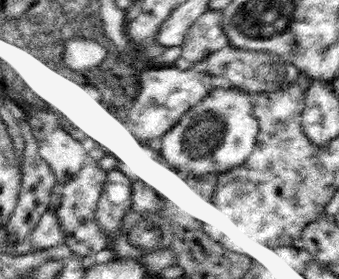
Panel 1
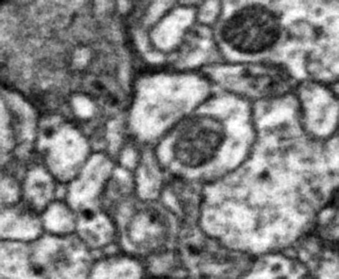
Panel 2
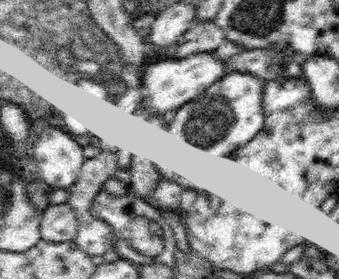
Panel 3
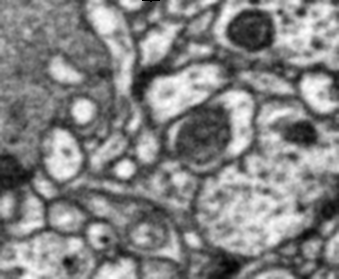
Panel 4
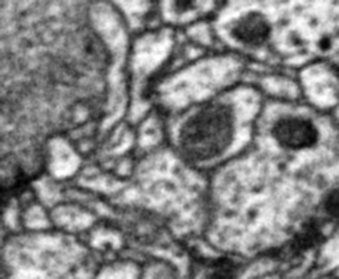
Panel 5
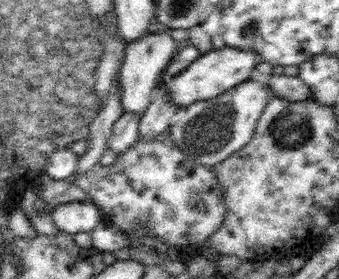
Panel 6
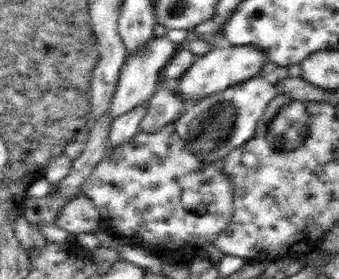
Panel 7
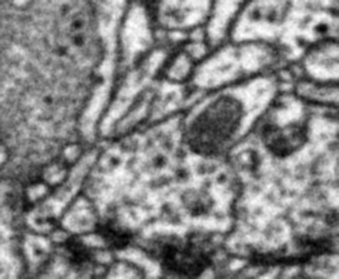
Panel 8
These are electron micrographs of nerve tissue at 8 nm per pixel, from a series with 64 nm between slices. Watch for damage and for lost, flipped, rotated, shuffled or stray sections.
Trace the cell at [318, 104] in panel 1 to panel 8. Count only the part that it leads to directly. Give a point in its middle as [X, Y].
[327, 65]

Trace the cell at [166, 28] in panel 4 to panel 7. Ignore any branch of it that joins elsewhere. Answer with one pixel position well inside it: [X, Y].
[140, 77]

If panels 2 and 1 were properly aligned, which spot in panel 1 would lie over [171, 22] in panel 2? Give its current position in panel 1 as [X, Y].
[173, 19]

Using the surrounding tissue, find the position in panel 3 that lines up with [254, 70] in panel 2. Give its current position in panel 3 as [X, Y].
[262, 53]

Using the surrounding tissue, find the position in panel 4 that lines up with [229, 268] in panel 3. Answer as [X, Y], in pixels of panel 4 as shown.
[237, 250]

